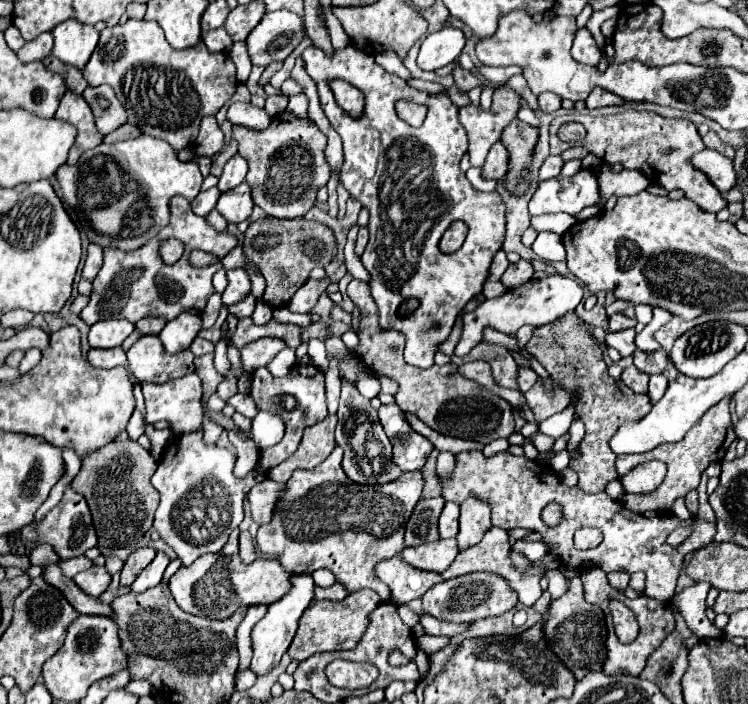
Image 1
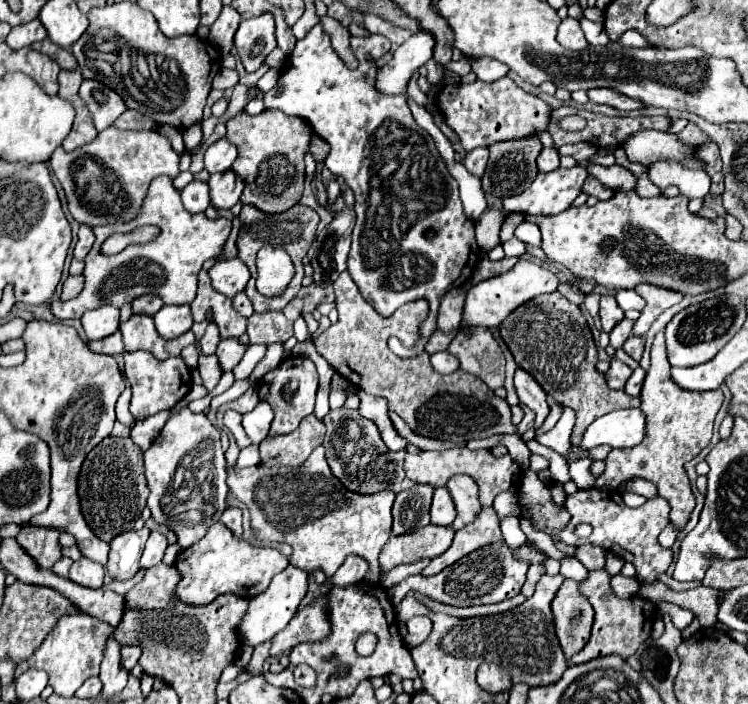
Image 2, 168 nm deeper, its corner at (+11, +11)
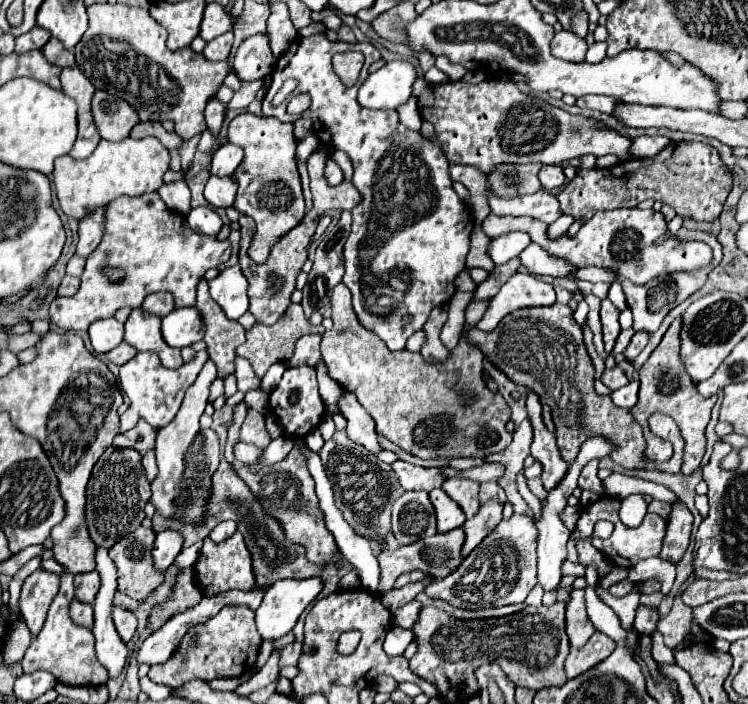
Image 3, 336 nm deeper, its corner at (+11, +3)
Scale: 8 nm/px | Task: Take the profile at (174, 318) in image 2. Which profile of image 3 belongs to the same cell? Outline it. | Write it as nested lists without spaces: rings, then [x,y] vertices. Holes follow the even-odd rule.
[[[195,307],[173,309],[167,317],[161,319],[163,339],[171,347],[189,347],[195,341],[203,339],[203,323],[201,315]]]

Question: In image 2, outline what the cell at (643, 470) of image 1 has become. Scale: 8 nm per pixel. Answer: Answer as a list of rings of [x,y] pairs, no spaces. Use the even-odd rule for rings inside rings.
[[[631,479],[629,485],[627,485],[627,491],[639,493],[639,495],[643,495],[643,497],[647,497],[647,499],[657,497],[657,489],[655,489],[655,485],[649,483],[649,481],[645,481],[645,479]]]

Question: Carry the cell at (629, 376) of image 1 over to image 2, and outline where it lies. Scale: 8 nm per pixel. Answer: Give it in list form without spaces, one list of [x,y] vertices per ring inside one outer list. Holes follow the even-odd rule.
[[[613,357],[613,359],[611,359],[611,367],[609,367],[607,375],[605,375],[607,385],[609,385],[611,389],[623,389],[625,381],[631,377],[631,373],[633,373],[633,371],[631,371],[623,361],[619,361],[617,357]]]

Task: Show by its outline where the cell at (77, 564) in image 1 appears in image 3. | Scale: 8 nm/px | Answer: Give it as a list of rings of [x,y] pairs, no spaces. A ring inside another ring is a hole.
[[[63,573],[61,575],[61,589],[57,597],[51,603],[47,621],[39,635],[33,637],[21,665],[25,673],[33,671],[49,671],[59,683],[71,685],[71,687],[83,687],[83,685],[105,685],[107,673],[105,667],[95,657],[95,645],[93,645],[93,633],[87,627],[79,627],[71,621],[67,611],[67,597],[73,597],[73,575]]]

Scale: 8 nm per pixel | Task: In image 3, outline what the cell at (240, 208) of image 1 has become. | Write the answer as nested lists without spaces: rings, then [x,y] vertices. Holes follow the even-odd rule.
[[[209,177],[205,185],[205,199],[211,207],[231,207],[237,195],[237,181],[235,177]]]

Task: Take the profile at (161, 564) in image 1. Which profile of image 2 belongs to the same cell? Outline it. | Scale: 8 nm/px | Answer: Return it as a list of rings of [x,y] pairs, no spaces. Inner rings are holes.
[[[151,531],[147,545],[145,545],[145,551],[143,551],[143,557],[141,557],[141,569],[149,569],[149,567],[161,563],[167,545],[169,543],[167,543],[167,537],[163,533]]]

